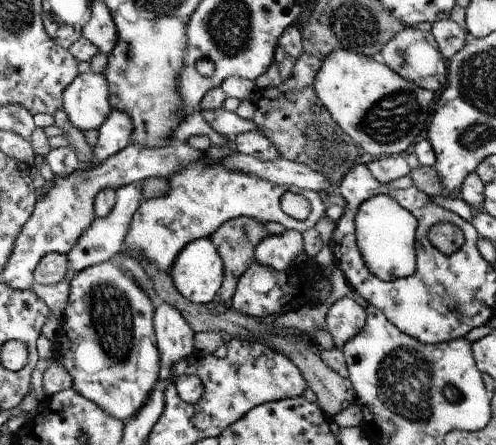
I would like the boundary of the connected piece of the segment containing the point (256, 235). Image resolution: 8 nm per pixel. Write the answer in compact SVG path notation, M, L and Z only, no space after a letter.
M247 216L230 219L210 235L209 239L219 249L221 259L224 260L224 281L217 297L218 303L224 308L231 307L240 277L255 261L256 247L263 241L265 236L263 224Z

